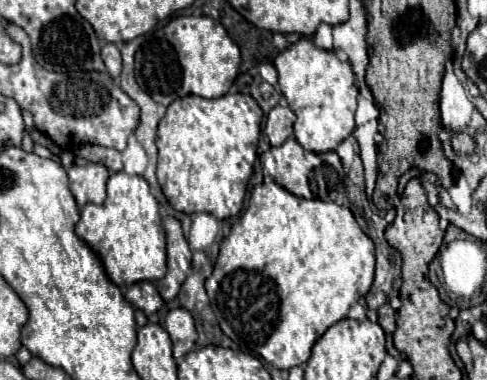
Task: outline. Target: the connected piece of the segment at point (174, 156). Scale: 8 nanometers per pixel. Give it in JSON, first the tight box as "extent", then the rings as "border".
{"extent":[157,92,263,220],"border":[[[241,92],[225,94],[213,100],[193,94],[173,100],[167,106],[167,114],[159,122],[159,130],[157,130],[157,148],[159,148],[157,180],[169,204],[185,214],[207,212],[219,220],[237,216],[243,208],[247,182],[249,176],[253,174],[253,164],[258,158],[257,140],[261,134],[261,120],[263,120],[263,112],[259,104],[249,94],[241,94]]]}

